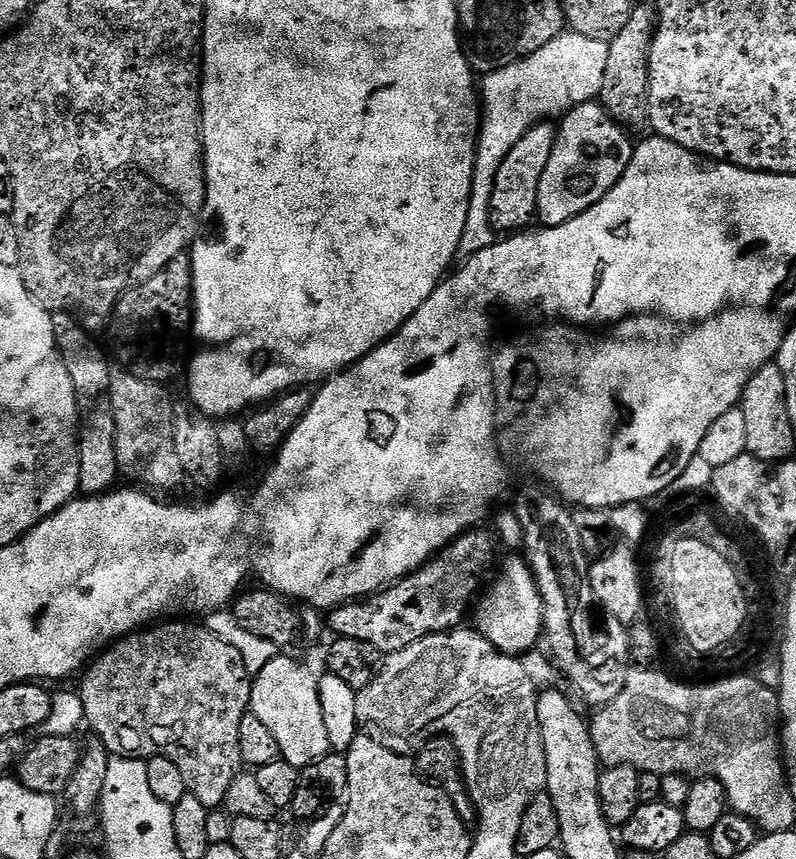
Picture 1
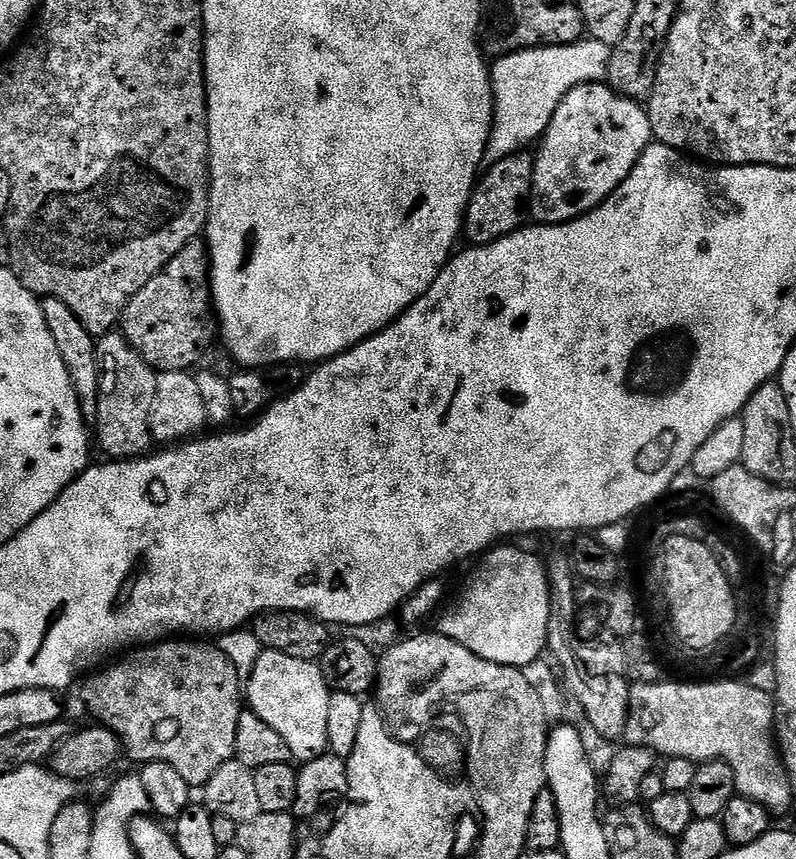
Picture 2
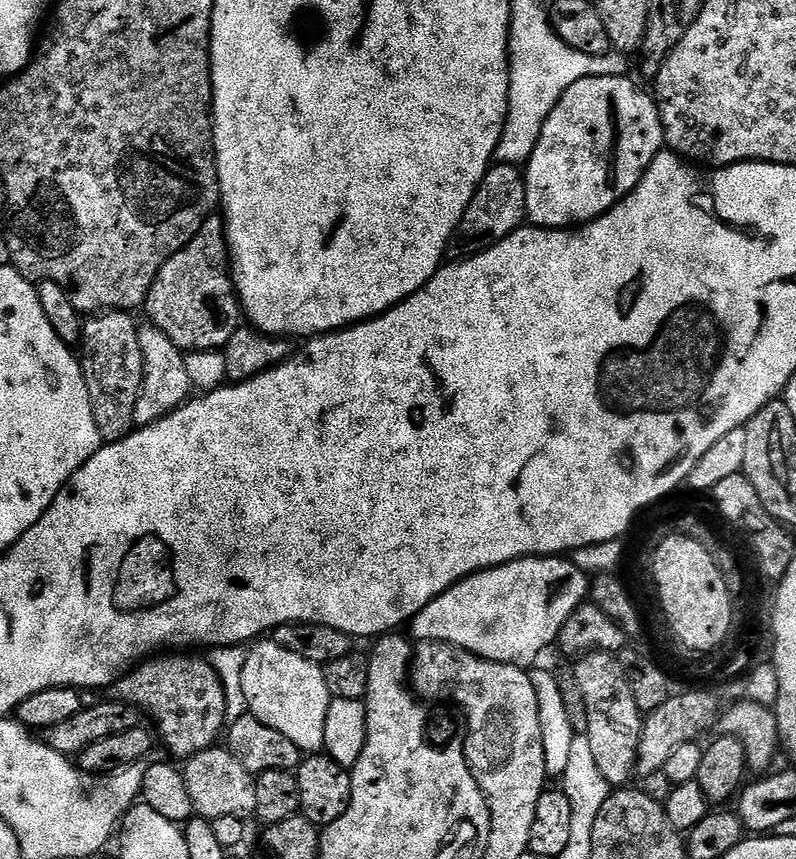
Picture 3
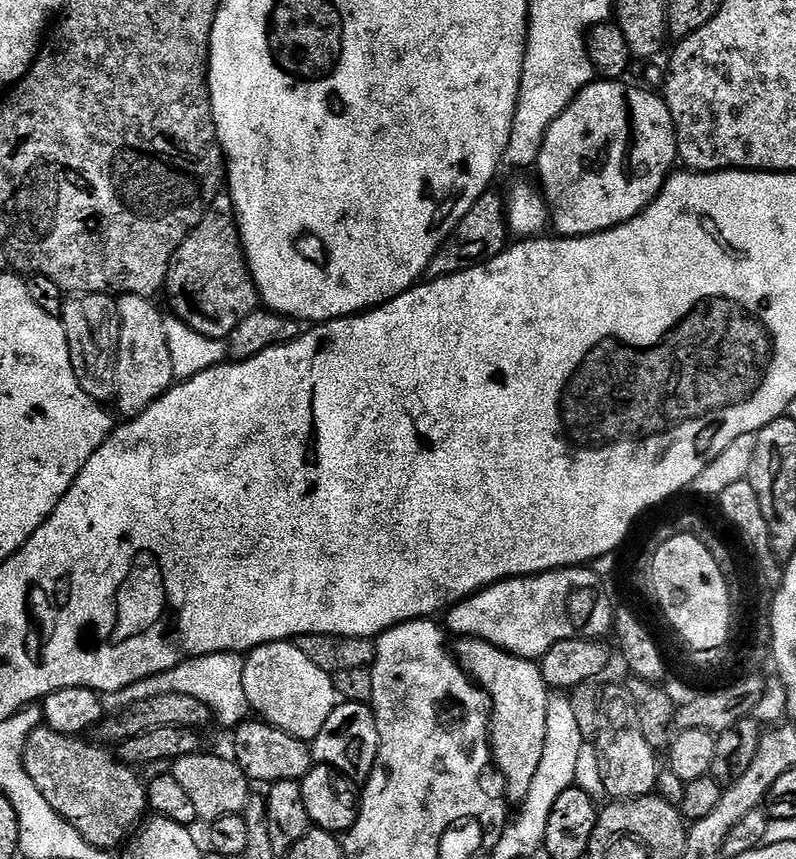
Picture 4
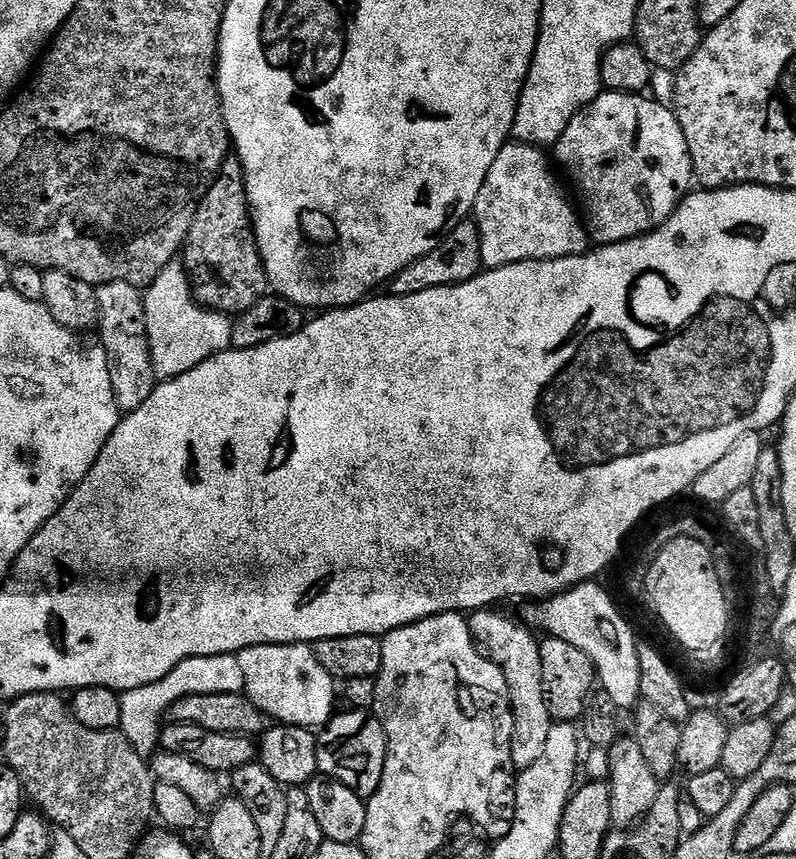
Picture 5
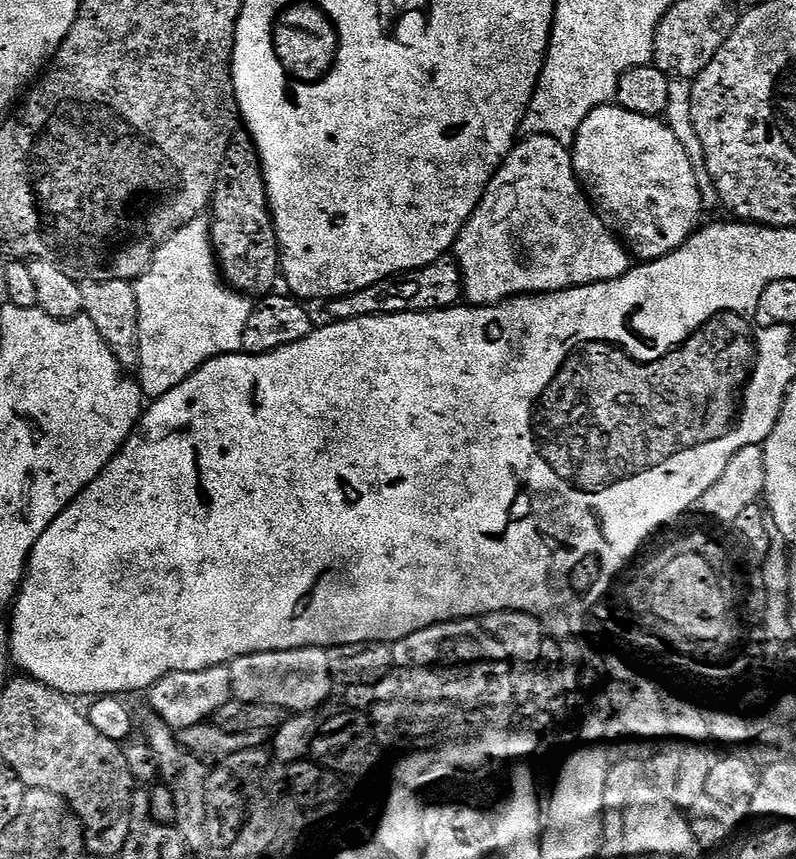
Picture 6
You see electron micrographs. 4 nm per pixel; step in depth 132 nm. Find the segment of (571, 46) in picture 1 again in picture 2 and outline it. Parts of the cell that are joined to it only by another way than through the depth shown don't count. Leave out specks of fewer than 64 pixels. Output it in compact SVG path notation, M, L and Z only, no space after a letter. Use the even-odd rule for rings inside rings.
M591 38L579 40L577 44L527 48L499 57L490 68L496 114L488 149L484 151L484 164L497 164L502 158L510 158L514 153L535 145L550 126L562 98L579 84L603 81L611 58L612 48Z

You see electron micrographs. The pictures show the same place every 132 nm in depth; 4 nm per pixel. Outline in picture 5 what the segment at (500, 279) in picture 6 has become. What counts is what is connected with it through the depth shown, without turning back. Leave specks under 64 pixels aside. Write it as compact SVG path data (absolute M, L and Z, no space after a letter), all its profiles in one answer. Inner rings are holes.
M509 142L504 145L498 158L494 158L494 166L490 166L490 174L486 174L482 190L478 190L474 209L474 223L480 231L482 262L485 269L501 268L527 260L553 260L563 256L577 256L589 251L588 229L582 223L577 209L575 212L571 202L564 197L564 192L552 173L553 165L550 160L548 165L544 156L547 156L545 149L535 148L533 144Z

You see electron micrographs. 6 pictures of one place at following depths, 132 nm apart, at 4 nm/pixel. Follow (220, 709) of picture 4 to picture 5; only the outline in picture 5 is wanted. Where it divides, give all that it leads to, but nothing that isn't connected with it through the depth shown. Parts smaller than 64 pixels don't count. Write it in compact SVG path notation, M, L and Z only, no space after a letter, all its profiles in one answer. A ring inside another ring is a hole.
M239 655L191 656L180 663L177 668L170 670L166 678L150 686L142 686L123 693L120 696L121 718L118 728L136 749L148 754L159 745L162 725L165 723L170 706L174 706L174 702L194 694L234 694L243 690L244 675Z

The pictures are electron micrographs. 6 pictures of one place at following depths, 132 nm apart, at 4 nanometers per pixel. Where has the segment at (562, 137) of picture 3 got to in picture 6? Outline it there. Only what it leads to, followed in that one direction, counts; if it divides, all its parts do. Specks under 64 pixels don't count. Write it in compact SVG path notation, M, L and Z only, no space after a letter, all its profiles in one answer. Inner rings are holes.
M615 102L603 104L591 112L586 122L582 122L570 145L570 151L576 177L588 193L588 199L605 217L613 216L620 223L619 231L623 239L633 249L636 247L641 252L641 257L664 256L665 253L680 248L697 231L701 223L697 165L688 157L684 145L663 119L621 108Z

